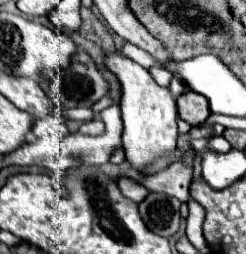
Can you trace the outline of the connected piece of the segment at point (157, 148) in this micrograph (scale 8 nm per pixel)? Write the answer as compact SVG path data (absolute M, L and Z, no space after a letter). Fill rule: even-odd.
M117 50L105 54L105 66L117 76L121 84L119 108L123 120L123 148L125 148L127 162L141 172L151 164L151 160L173 152L177 146L179 132L177 132L175 98L171 96L169 88L161 88L153 80L149 70L145 70L141 64L133 62L131 58L127 58Z

